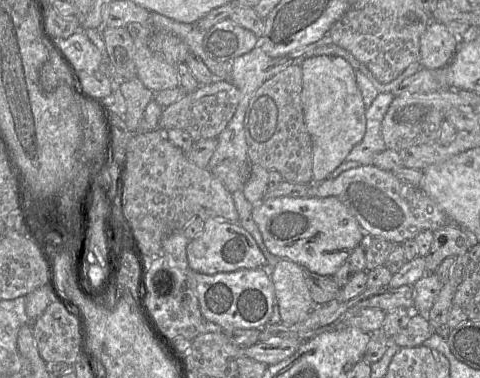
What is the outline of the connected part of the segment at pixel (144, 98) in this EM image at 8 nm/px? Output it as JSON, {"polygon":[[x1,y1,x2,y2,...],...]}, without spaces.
{"polygon":[[139,78,122,81,119,89,127,105,123,121,128,130,135,134,139,131,139,123,155,92,145,87]]}

